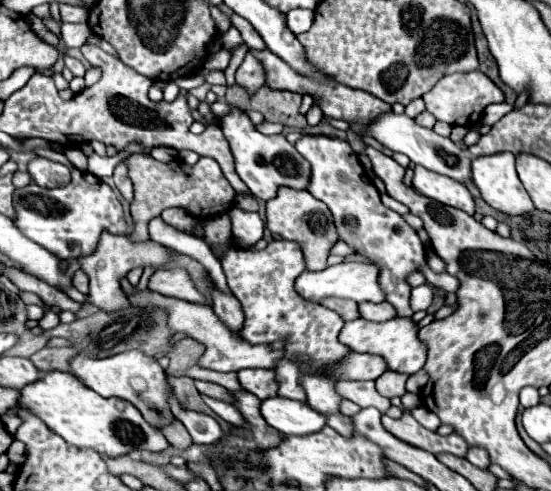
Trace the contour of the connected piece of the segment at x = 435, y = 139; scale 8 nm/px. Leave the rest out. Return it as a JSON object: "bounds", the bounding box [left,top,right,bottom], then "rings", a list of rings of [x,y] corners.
{"bounds":[352,113,472,183],"rings":[[[384,113],[380,115],[374,123],[370,123],[368,127],[358,127],[358,125],[352,125],[352,129],[360,135],[370,135],[374,139],[378,139],[384,147],[392,149],[392,151],[400,151],[404,155],[410,157],[410,161],[414,165],[422,165],[426,167],[428,171],[434,171],[434,173],[440,173],[440,175],[446,175],[454,181],[460,181],[460,183],[468,183],[472,177],[470,177],[470,157],[468,153],[458,145],[454,143],[450,137],[442,137],[438,133],[434,133],[432,129],[426,129],[426,127],[420,127],[414,119],[410,119],[408,115],[396,115],[396,113]]]}

